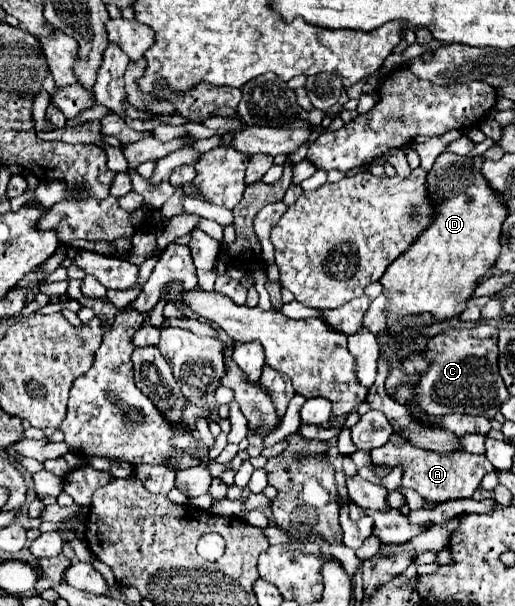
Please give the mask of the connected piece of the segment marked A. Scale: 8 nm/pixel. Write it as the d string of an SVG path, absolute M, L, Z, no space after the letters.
M397 432L391 436L391 440L385 446L371 450L371 462L373 466L387 466L387 468L401 466L403 468L401 486L411 488L423 498L435 502L445 502L451 498L471 498L473 492L479 488L481 478L495 470L493 464L485 458L485 454L471 454L465 450L439 454L433 450L413 446L405 436Z

